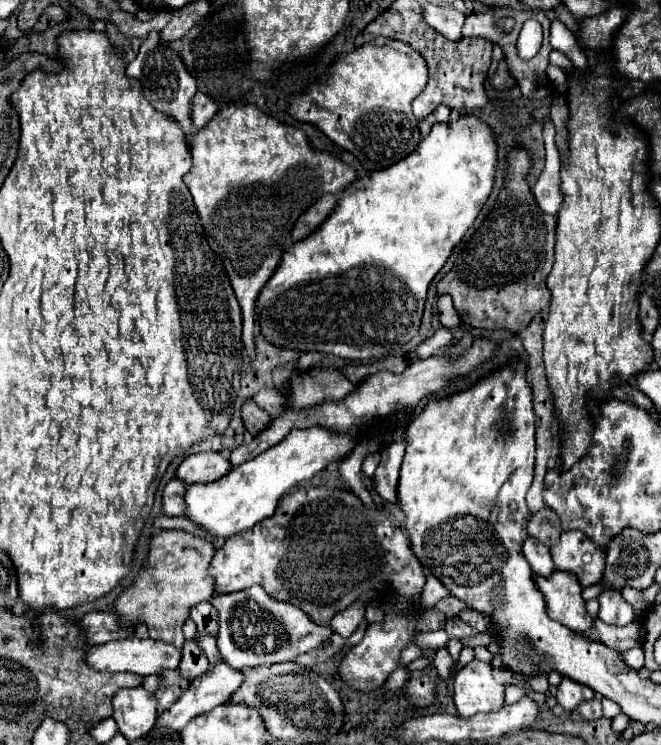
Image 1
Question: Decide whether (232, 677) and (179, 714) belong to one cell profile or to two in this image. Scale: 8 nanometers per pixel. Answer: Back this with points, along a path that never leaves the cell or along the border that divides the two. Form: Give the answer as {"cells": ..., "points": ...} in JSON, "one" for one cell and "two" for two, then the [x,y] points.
{"cells":"one","points":[[200,693],[198,706]]}

